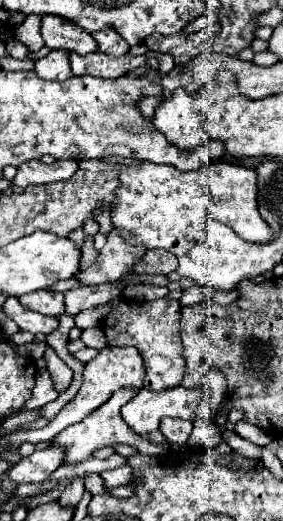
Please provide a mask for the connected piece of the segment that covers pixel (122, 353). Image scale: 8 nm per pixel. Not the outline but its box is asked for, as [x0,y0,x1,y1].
[22,346,146,444]

